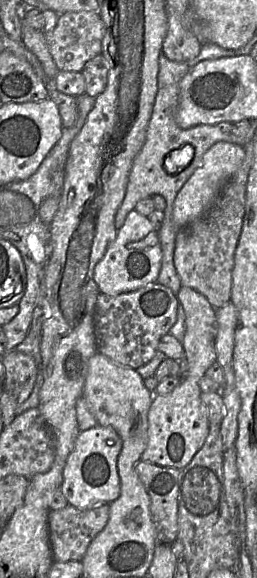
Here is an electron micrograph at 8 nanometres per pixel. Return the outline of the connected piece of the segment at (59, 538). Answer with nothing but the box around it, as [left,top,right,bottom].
[48,504,109,562]

